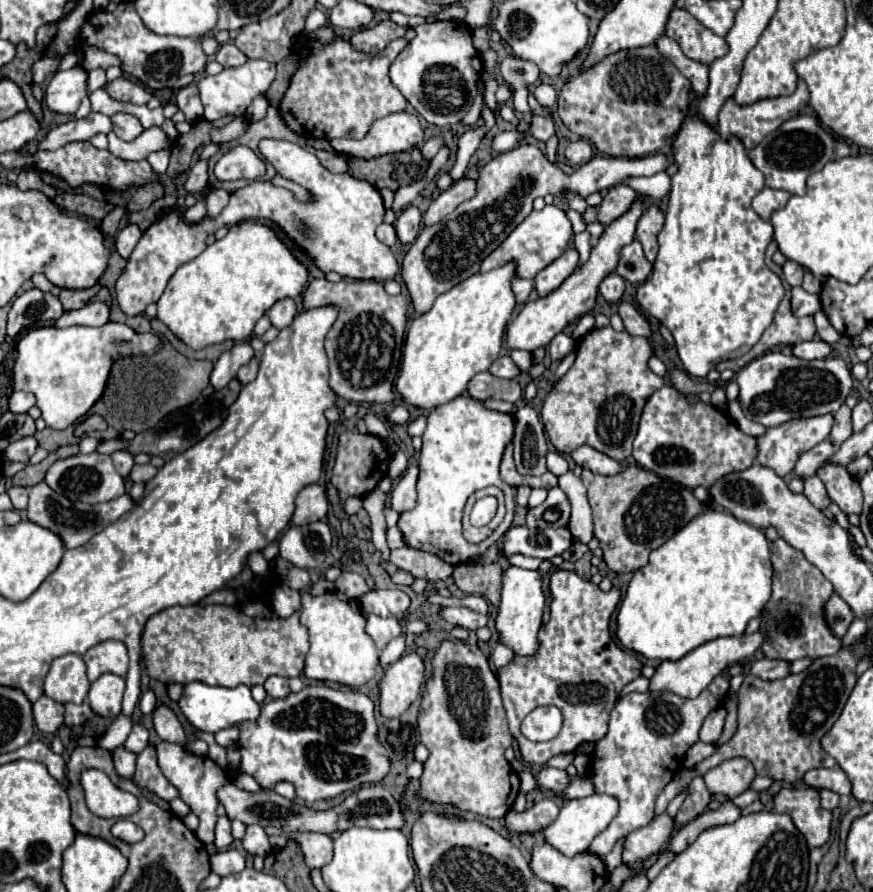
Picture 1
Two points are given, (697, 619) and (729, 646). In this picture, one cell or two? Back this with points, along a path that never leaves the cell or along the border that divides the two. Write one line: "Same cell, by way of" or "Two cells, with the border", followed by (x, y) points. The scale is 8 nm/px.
Two cells, with the border (661, 660), (677, 661), (690, 653), (690, 651), (696, 649), (696, 647), (712, 641), (712, 639), (744, 634)

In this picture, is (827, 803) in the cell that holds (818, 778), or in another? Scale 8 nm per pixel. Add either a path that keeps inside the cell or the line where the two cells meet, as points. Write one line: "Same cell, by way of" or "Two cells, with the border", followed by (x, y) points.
Two cells, with the border (819, 790), (829, 789), (830, 791), (835, 791), (836, 793), (838, 793), (838, 795), (841, 796)

